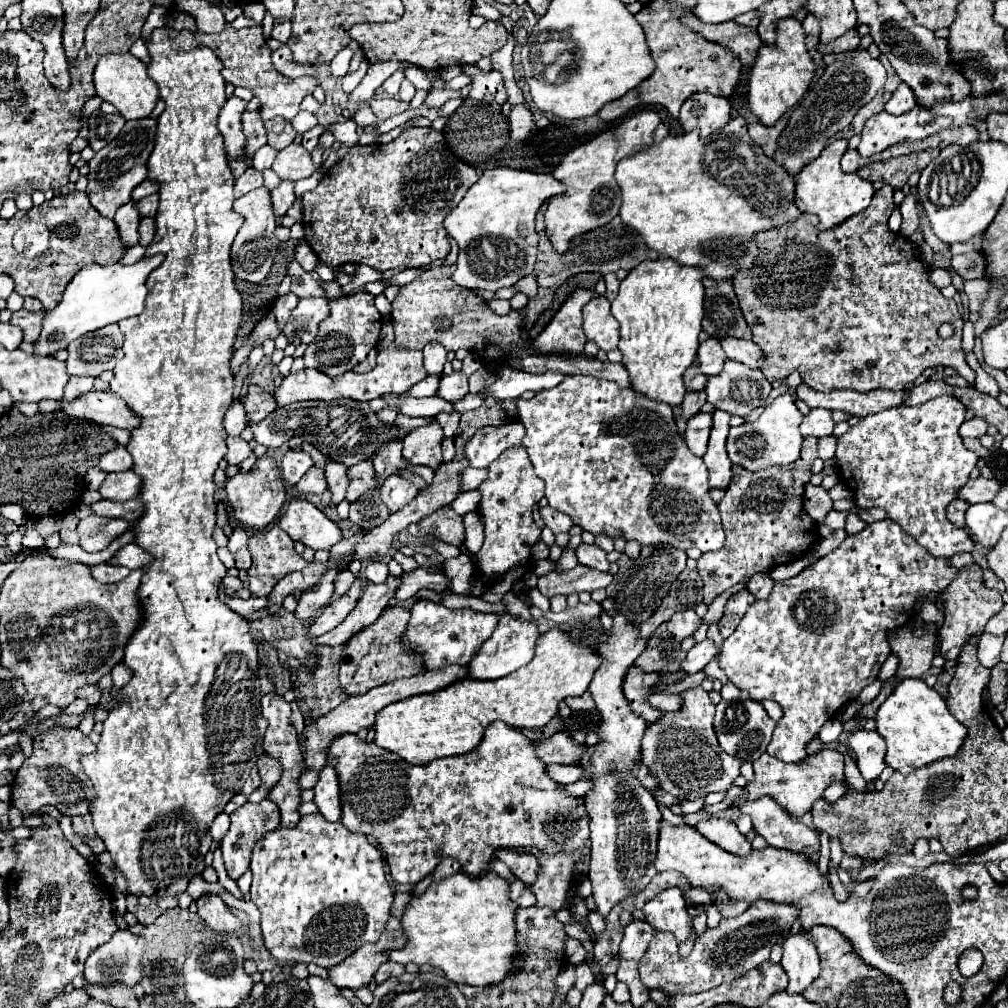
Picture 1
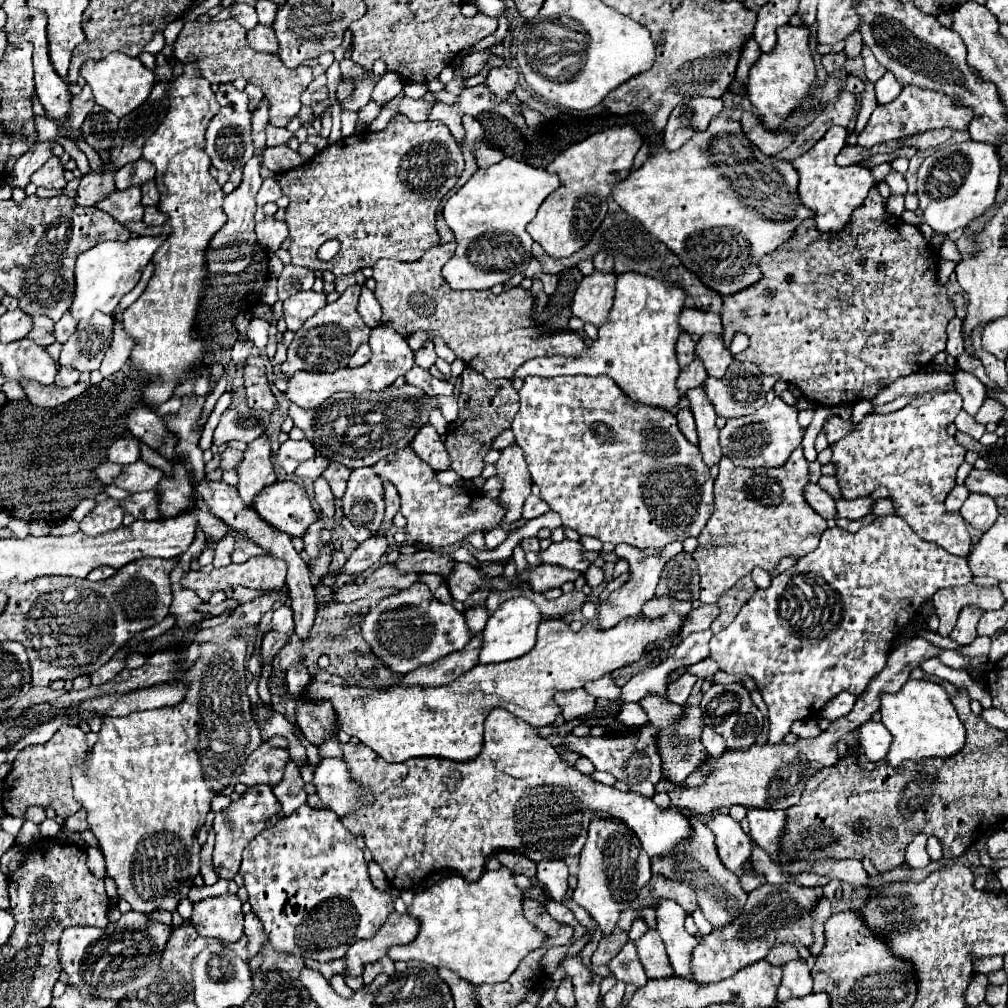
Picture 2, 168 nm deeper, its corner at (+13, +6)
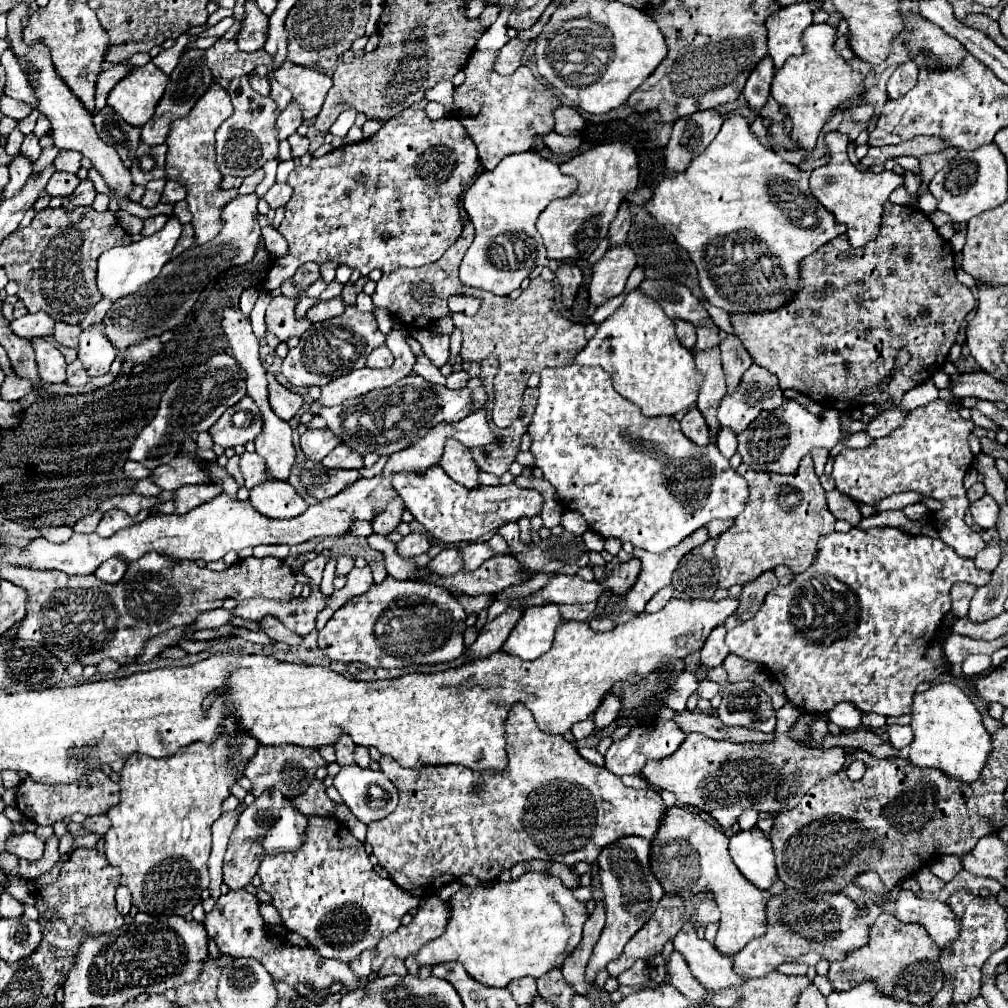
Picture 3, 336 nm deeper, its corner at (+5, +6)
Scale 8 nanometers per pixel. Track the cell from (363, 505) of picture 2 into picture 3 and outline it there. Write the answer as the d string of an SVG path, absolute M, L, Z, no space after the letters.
M395 500L393 504L389 504L389 508L385 512L381 512L381 516L377 516L373 520L373 530L383 536L395 532L401 522L401 512L403 512L403 502Z

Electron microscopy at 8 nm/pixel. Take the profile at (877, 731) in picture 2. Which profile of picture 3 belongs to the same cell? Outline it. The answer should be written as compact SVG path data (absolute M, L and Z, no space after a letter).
M889 726L889 740L897 750L907 748L913 742L913 730L911 726Z

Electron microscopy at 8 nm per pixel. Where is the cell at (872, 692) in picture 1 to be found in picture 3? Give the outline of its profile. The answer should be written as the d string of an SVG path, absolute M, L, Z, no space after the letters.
M837 704L837 708L827 712L827 718L839 728L847 730L857 730L861 726L861 712L857 712L857 708L851 704Z

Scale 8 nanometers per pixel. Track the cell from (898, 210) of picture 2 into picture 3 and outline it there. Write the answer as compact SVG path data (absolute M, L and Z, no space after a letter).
M839 132L825 134L825 142L829 146L831 160L823 168L815 168L811 172L811 192L813 196L835 216L839 224L847 224L847 238L853 248L865 246L879 234L881 216L883 216L883 204L889 200L889 194L903 184L903 178L895 172L861 172L857 170L849 158L847 158L847 144L849 138Z

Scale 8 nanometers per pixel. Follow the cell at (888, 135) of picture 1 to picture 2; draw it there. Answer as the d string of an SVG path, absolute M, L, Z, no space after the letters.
M909 86L909 88L903 88L903 92L899 94L897 100L893 100L887 106L877 106L873 110L867 126L857 136L857 144L863 148L871 148L879 142L899 140L903 136L911 136L911 134L919 134L919 132L927 132L927 130L935 130L935 128L945 128L945 126L949 126L953 130L967 130L967 124L971 118L973 118L973 114L963 106L953 106L949 96L937 94L933 90Z

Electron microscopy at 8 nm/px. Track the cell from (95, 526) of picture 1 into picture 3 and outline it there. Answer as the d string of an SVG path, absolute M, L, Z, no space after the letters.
M109 510L109 512L105 512L103 520L99 522L97 534L103 536L103 538L109 538L109 536L113 536L115 532L119 532L119 530L123 530L127 526L143 522L147 516L149 516L149 510L141 510L135 518L129 516L127 512L123 512L123 510Z

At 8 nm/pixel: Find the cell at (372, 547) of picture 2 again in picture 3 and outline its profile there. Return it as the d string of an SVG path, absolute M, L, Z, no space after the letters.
M409 534L397 544L397 552L401 552L401 556L409 556L409 558L425 554L429 548L431 548L431 538L427 538L425 534Z

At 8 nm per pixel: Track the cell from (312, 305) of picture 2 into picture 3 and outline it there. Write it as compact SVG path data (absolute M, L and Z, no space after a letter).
M341 296L337 298L331 298L331 300L325 300L325 302L319 302L317 306L313 306L309 312L307 312L307 318L311 322L323 322L323 320L329 320L333 316L339 316L345 312L345 304L341 300Z

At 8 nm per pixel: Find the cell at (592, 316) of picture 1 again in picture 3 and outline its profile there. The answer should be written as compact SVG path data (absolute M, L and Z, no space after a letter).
M627 242L611 244L605 256L593 264L593 278L589 284L591 304L601 306L609 298L621 294L635 266L637 266L637 256Z

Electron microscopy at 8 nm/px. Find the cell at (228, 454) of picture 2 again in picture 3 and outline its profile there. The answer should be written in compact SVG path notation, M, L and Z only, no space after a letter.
M243 452L241 454L241 472L245 476L245 486L251 490L255 484L267 480L267 478L273 478L269 472L267 472L267 466L265 466L265 460L259 456L259 454L249 454L249 452Z

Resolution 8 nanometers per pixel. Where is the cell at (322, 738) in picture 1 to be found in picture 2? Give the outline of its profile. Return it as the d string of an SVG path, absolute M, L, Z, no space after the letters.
M473 636L473 644L467 644L461 652L451 652L449 656L403 674L393 680L391 686L445 686L471 670L477 664L477 648L481 646L481 636Z

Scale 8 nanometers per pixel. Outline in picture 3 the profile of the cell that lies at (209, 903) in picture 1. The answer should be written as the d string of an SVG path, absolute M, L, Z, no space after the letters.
M229 890L227 894L219 896L213 910L205 916L203 924L207 928L209 938L215 940L221 954L233 956L233 958L255 958L269 970L273 980L281 980L289 986L311 984L313 990L329 988L335 980L341 980L345 988L349 990L359 988L361 978L353 974L345 962L317 958L317 950L313 946L299 948L299 946L289 944L287 938L269 932L259 914L259 900L247 890Z

